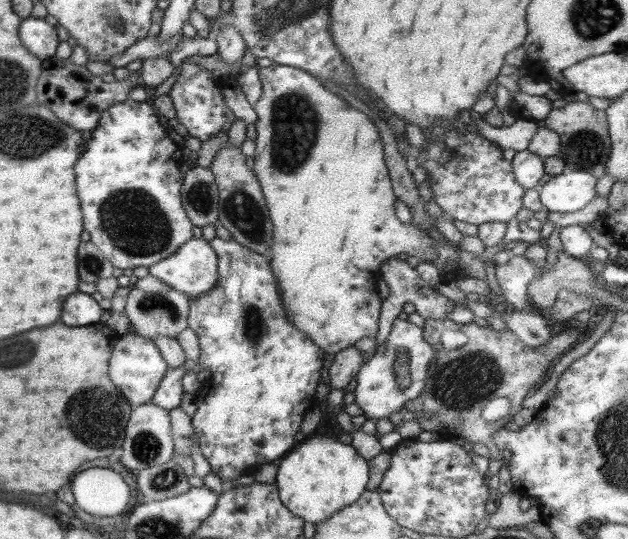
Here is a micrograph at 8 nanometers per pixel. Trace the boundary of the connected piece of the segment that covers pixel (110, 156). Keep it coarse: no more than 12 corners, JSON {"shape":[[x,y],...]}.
{"shape":[[151,101],[101,111],[75,180],[114,268],[194,238]]}

